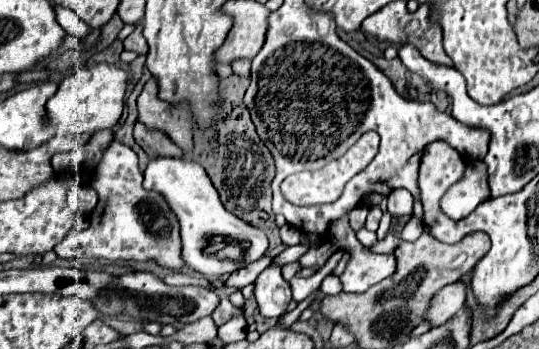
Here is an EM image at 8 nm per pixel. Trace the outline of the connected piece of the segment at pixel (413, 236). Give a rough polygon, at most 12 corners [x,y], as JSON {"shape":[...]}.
{"shape":[[412,215],[401,233],[404,241],[415,241],[423,223]]}

